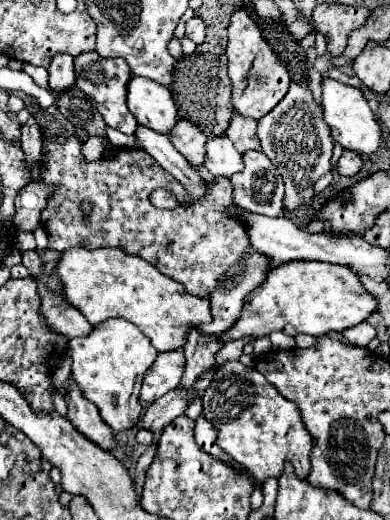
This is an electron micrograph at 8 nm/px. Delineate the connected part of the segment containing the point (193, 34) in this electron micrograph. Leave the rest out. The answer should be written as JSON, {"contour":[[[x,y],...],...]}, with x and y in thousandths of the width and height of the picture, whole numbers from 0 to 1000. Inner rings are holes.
{"contour":[[[497,31],[477,42],[477,69],[503,85],[523,81],[523,42],[508,31]]]}

